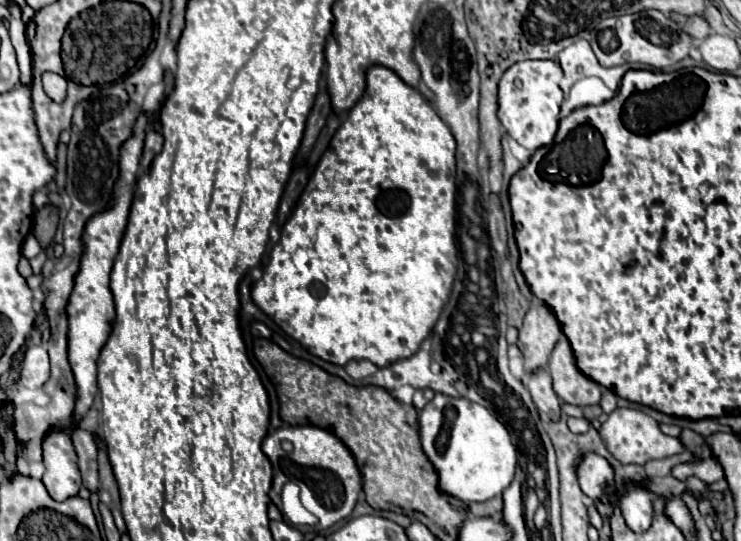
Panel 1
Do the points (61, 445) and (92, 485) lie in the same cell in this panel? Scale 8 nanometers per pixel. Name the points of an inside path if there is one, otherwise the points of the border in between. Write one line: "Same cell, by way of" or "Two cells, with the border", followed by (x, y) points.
Two cells, with the border (71, 429), (70, 436), (71, 441), (73, 442), (73, 447), (75, 448), (78, 457), (77, 463), (79, 471), (82, 475), (82, 486)

